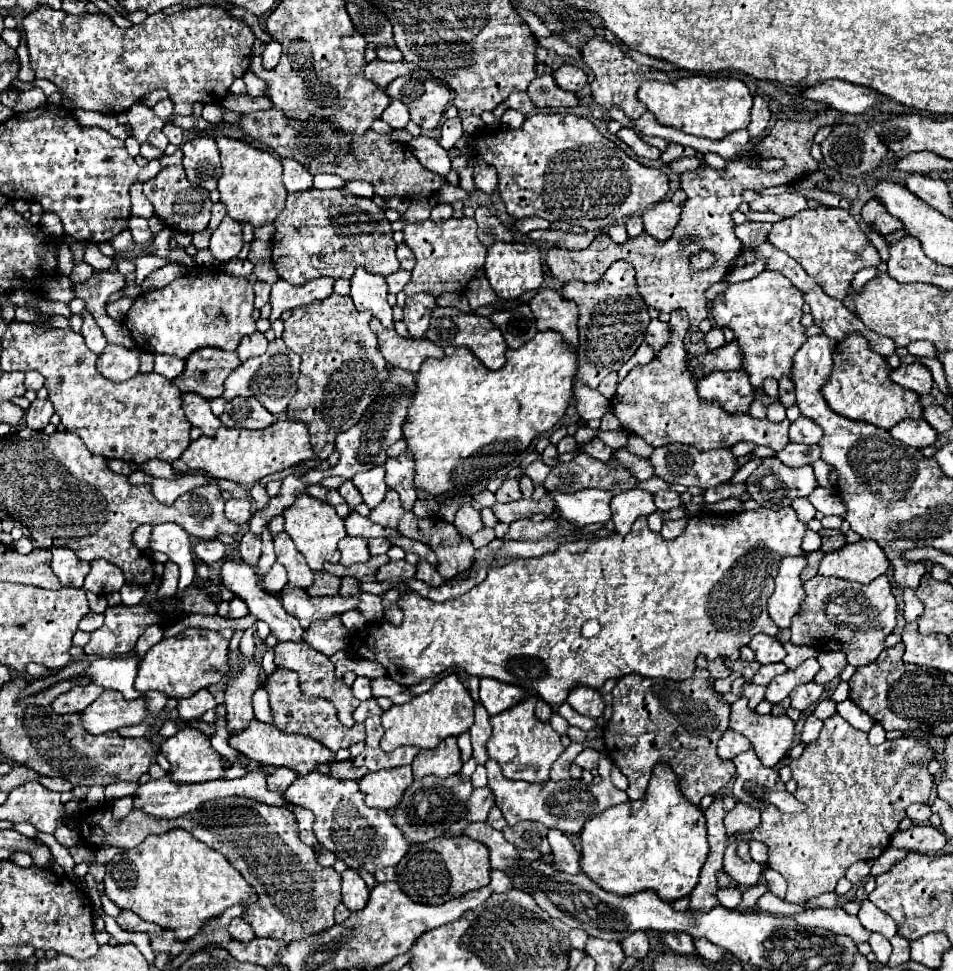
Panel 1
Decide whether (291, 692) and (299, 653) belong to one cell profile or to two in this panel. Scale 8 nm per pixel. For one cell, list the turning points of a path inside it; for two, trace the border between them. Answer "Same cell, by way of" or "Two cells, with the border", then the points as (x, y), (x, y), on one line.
Two cells, with the border (277, 667), (281, 666), (295, 671), (299, 675), (300, 688), (302, 688), (305, 695), (330, 699), (336, 707), (339, 719)

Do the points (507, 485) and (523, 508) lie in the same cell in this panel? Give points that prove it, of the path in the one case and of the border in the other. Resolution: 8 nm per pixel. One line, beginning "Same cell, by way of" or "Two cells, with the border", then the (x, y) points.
Two cells, with the border (497, 501), (501, 503), (510, 503), (522, 499)

